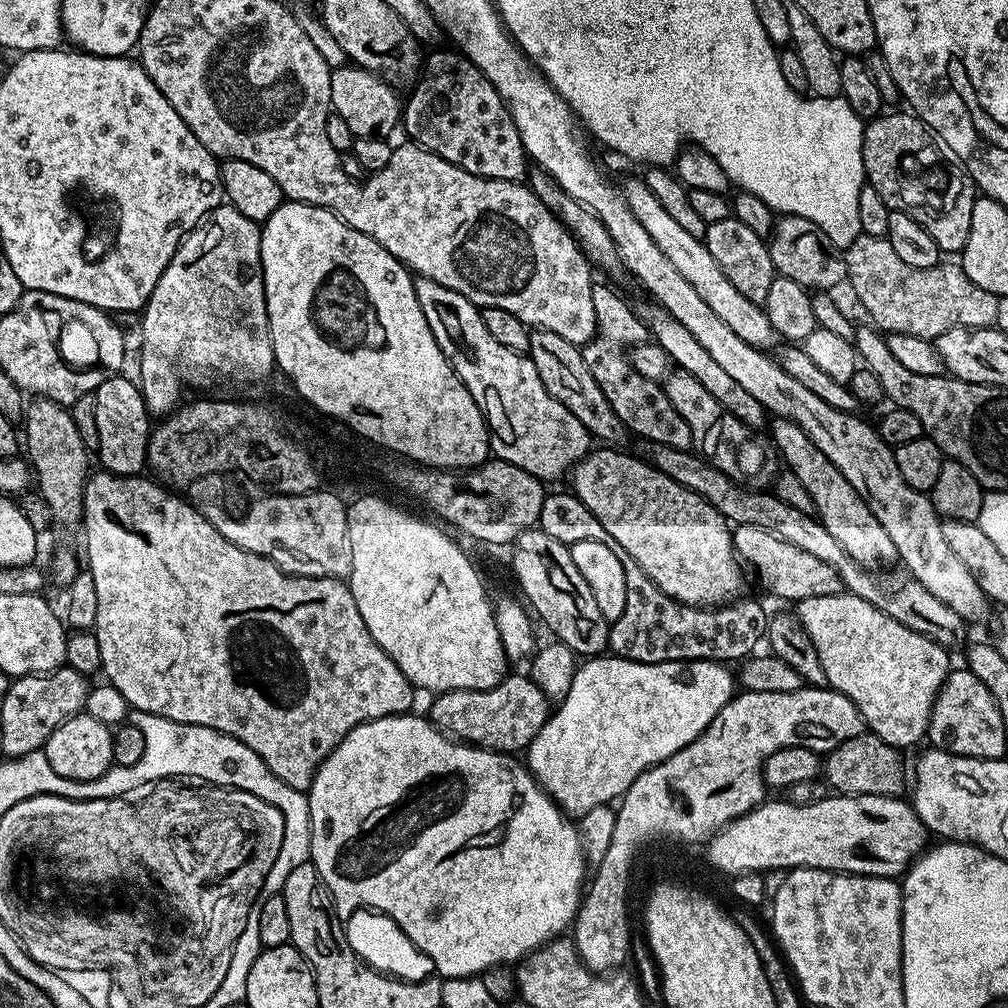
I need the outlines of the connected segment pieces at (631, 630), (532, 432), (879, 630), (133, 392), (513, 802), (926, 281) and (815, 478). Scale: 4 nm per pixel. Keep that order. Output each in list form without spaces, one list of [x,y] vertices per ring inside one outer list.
[[[549,491],[545,495],[538,528],[548,534],[550,538],[558,538],[558,542],[569,546],[583,540],[603,542],[606,546],[610,546],[610,550],[614,550],[618,562],[622,562],[622,570],[626,570],[626,610],[622,610],[622,618],[611,621],[608,630],[608,648],[611,655],[643,664],[657,664],[671,660],[719,660],[721,662],[736,660],[735,662],[740,662],[751,657],[759,649],[756,648],[759,644],[765,643],[768,634],[769,613],[764,612],[763,606],[758,601],[737,598],[729,603],[711,608],[693,608],[692,605],[684,604],[673,596],[667,596],[647,576],[642,570],[642,566],[638,566],[638,562],[634,558],[630,558],[630,554],[626,554],[626,550],[622,550],[622,546],[618,546],[618,542],[614,542],[614,538],[606,530],[606,526],[602,526],[602,522],[598,522],[598,518],[594,518],[592,511],[571,491]]]
[[[417,275],[414,280],[418,306],[426,314],[426,322],[460,381],[474,397],[482,395],[484,419],[488,421],[490,452],[497,460],[505,460],[542,482],[556,480],[588,455],[588,431],[543,386],[534,362],[528,354],[521,354],[502,346],[482,326],[481,309],[462,294]]]
[[[851,594],[802,598],[795,601],[794,614],[800,619],[810,642],[814,642],[818,658],[822,658],[822,670],[826,670],[828,679],[827,687],[854,702],[860,717],[864,719],[867,731],[882,738],[882,742],[892,748],[901,750],[907,750],[911,744],[927,737],[932,706],[950,671],[949,649],[943,648],[929,636],[923,636],[902,626],[902,622],[890,619],[881,608],[876,608],[870,602]]]
[[[124,374],[110,376],[102,386],[95,390],[96,405],[94,415],[98,417],[98,446],[95,451],[100,455],[99,467],[106,472],[113,472],[119,476],[139,476],[145,471],[148,462],[148,437],[150,435],[150,413],[144,394],[135,379],[127,380]]]
[[[416,715],[387,716],[386,718],[371,720],[365,724],[359,724],[357,728],[350,730],[350,734],[346,734],[346,738],[342,738],[342,742],[338,742],[338,746],[325,758],[323,764],[317,768],[316,777],[312,780],[312,785],[308,787],[306,793],[308,805],[310,806],[310,830],[312,831],[312,854],[310,862],[316,867],[318,874],[324,880],[324,884],[328,887],[329,892],[332,893],[332,901],[336,904],[336,914],[340,917],[341,921],[346,921],[360,908],[375,909],[392,918],[405,931],[406,937],[410,938],[411,942],[414,942],[414,946],[418,950],[424,951],[426,955],[429,955],[433,959],[435,971],[441,977],[450,979],[479,977],[481,974],[484,974],[487,968],[496,968],[499,964],[515,965],[517,962],[523,960],[525,956],[532,955],[540,945],[548,943],[549,940],[553,939],[554,934],[563,933],[560,931],[564,927],[567,929],[575,921],[576,913],[580,911],[582,905],[582,889],[586,884],[586,876],[584,880],[584,864],[586,865],[584,842],[580,839],[579,827],[569,819],[564,809],[541,788],[527,767],[521,761],[520,764],[516,761],[519,759],[515,755],[507,752],[491,752],[489,748],[478,748],[474,744],[457,742],[453,737],[441,732],[431,719],[428,719],[429,721],[423,720],[422,717]]]
[[[861,234],[842,255],[848,271],[847,283],[877,329],[901,332],[935,341],[946,330],[991,328],[998,318],[999,296],[974,286],[959,263],[941,262],[932,268],[915,268],[898,258],[894,246],[882,236]]]
[[[783,418],[773,419],[771,424],[772,440],[776,443],[777,450],[784,455],[785,462],[788,463],[785,464],[787,471],[798,474],[802,486],[810,490],[810,498],[814,498],[816,507],[815,515],[820,523],[826,526],[826,530],[834,534],[842,550],[846,550],[850,558],[854,558],[869,570],[888,568],[892,560],[893,564],[899,561],[898,550],[894,542],[890,542],[890,534],[882,530],[882,522],[874,518],[874,514],[868,509],[868,503],[856,493],[854,486],[850,486],[850,482],[846,482],[846,478],[836,469],[834,462],[830,462],[826,454],[822,454],[822,450],[814,446],[814,442],[810,442],[806,430],[802,430],[794,421]]]

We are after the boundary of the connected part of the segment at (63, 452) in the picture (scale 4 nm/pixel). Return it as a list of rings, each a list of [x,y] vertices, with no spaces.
[[[35,397],[25,407],[26,453],[33,473],[38,477],[40,497],[50,506],[52,519],[58,525],[79,525],[84,518],[84,484],[89,478],[90,456],[78,426],[74,425],[71,411],[61,407],[59,401]]]

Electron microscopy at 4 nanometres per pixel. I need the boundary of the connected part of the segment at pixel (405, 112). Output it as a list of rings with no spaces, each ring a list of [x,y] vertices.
[[[451,51],[432,52],[429,56],[427,53],[422,71],[409,91],[413,92],[409,94],[408,100],[406,96],[406,103],[402,108],[402,128],[408,131],[407,139],[413,144],[421,144],[426,150],[438,154],[438,158],[446,158],[446,162],[475,176],[491,180],[523,181],[529,171],[530,161],[522,146],[518,126],[514,126],[514,118],[508,112],[503,98],[482,74],[482,70],[478,70],[478,66],[471,64],[459,51]]]

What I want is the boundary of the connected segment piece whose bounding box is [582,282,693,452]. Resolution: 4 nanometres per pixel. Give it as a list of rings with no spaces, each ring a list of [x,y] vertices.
[[[600,282],[593,283],[592,293],[598,334],[592,337],[589,344],[583,345],[582,351],[586,366],[590,366],[590,374],[594,374],[594,382],[598,382],[602,394],[606,394],[606,402],[610,402],[614,414],[618,414],[629,433],[637,432],[642,439],[652,444],[689,451],[693,447],[690,426],[684,421],[682,414],[674,410],[667,391],[657,381],[642,378],[642,374],[632,368],[626,348],[624,352],[623,344],[635,346],[646,340],[644,322],[637,309],[632,309],[614,289],[607,288]]]

